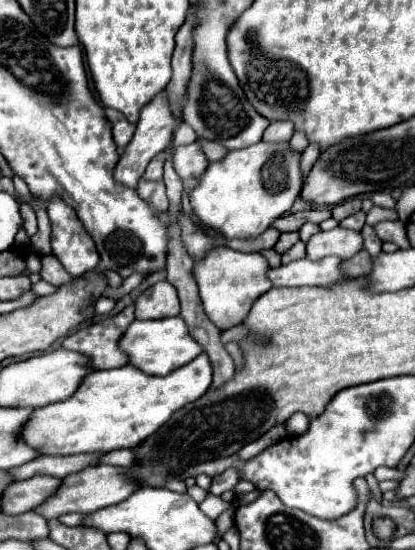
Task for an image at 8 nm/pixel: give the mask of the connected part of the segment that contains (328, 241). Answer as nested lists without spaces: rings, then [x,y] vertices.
[[[335,227],[331,231],[319,231],[307,241],[307,257],[313,261],[329,255],[351,259],[361,249],[363,249],[363,237],[357,231],[343,227]]]

